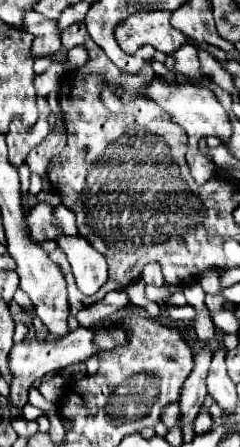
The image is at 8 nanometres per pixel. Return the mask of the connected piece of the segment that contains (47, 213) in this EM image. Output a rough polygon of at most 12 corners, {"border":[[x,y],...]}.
{"border":[[37,204],[31,226],[45,238],[57,238],[61,230],[53,224],[53,206]]}

